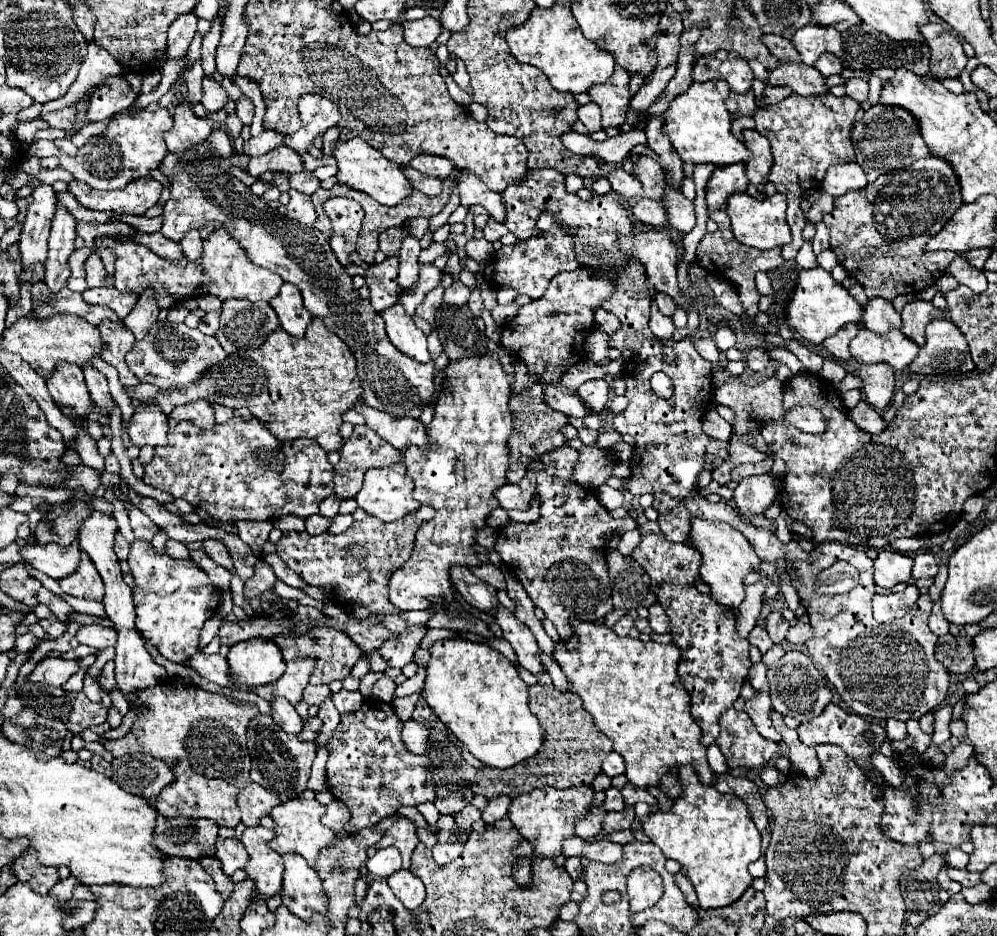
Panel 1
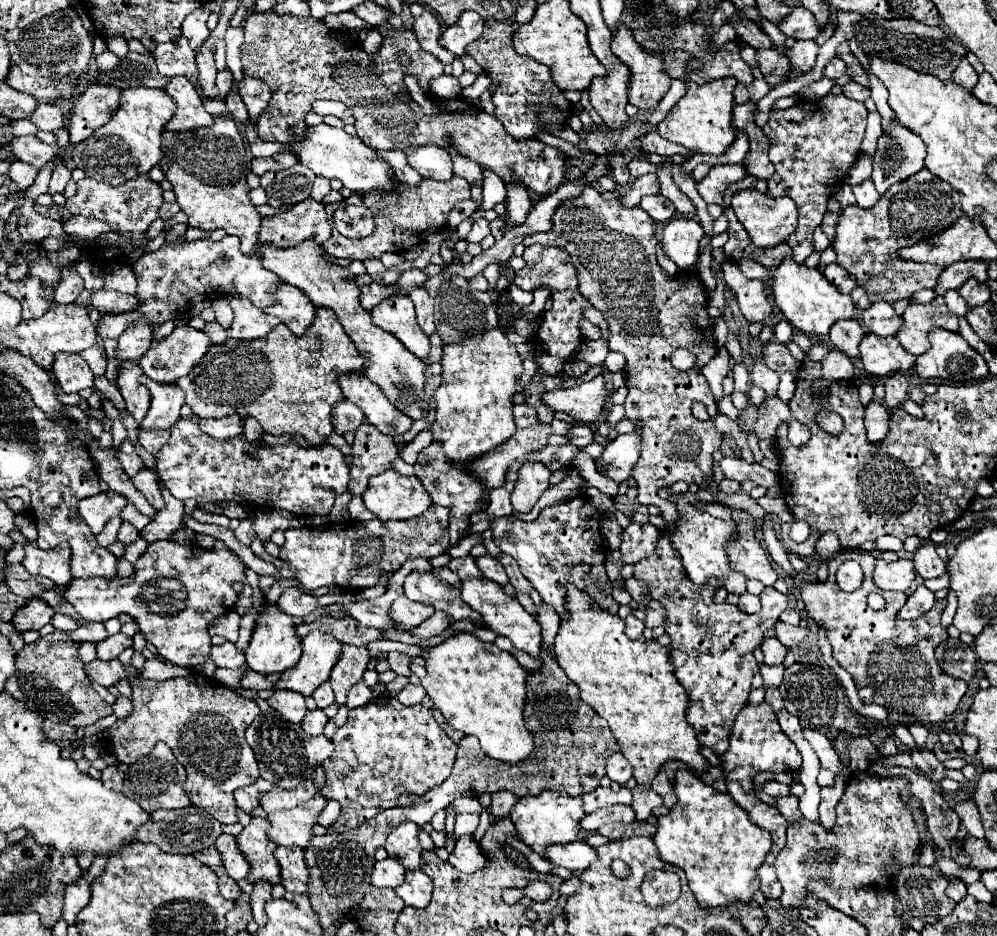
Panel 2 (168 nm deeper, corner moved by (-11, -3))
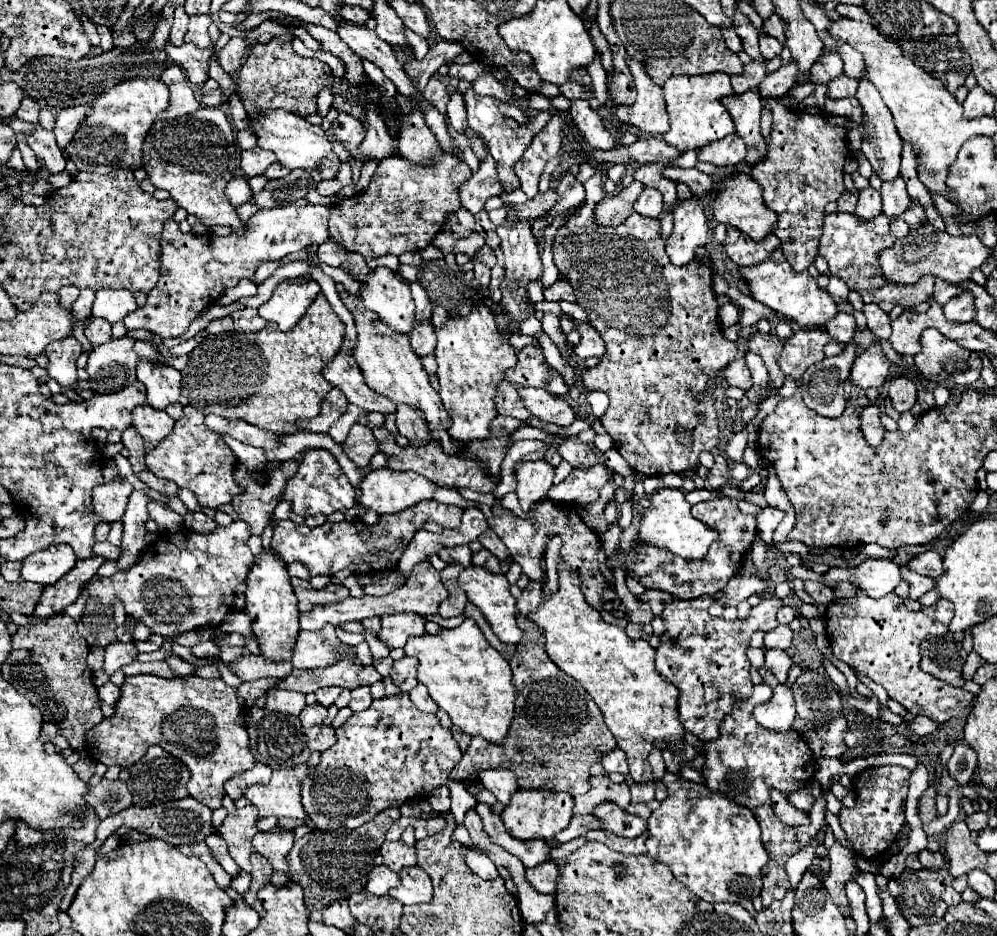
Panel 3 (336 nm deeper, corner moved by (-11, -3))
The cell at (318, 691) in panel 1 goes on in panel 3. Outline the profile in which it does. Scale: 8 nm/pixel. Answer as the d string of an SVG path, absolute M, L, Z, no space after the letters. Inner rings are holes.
M329 686L329 688L319 688L317 692L315 692L315 696L317 696L317 700L325 706L325 708L329 708L335 700L337 700L337 696L341 694L341 688L337 688L337 686Z

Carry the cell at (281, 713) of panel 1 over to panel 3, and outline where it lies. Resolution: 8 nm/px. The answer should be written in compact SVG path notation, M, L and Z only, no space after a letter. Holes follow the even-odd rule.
M273 688L271 692L267 692L265 710L275 710L275 712L299 716L299 712L303 708L305 708L305 694L291 692L291 690L281 690L281 688Z

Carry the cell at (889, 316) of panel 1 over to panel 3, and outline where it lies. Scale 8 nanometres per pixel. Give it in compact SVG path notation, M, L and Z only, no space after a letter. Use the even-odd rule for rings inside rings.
M865 304L863 314L867 318L867 328L873 334L877 334L879 338L889 338L891 336L891 318L877 304Z

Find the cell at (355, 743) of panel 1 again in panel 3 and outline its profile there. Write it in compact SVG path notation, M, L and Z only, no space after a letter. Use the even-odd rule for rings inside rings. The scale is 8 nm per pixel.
M407 692L395 696L385 696L373 700L373 704L363 712L353 712L351 718L335 728L337 744L321 754L321 762L315 766L313 774L307 776L301 784L301 804L307 818L319 830L337 830L337 828L359 828L373 820L377 812L383 812L391 806L401 806L407 800L421 800L429 796L437 786L445 784L449 772L461 760L461 750L451 730L443 728L435 714L425 714L415 708Z

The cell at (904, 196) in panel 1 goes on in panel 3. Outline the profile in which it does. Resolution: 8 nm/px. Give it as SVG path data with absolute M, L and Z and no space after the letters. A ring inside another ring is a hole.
M915 202L913 208L909 208L909 212L905 212L905 216L897 216L897 218L887 218L885 214L873 218L871 222L861 222L857 220L855 214L827 214L823 220L823 234L819 238L819 256L825 258L825 262L829 264L829 270L833 276L841 278L849 290L855 290L863 296L863 302L869 304L877 304L881 306L885 312L891 312L893 306L917 306L921 302L927 302L931 298L933 292L933 280L931 276L923 276L917 284L891 284L881 276L881 268L879 268L879 260L877 254L883 248L889 248L893 244L893 240L907 236L913 228L919 228L925 224L925 212L919 208L919 204Z

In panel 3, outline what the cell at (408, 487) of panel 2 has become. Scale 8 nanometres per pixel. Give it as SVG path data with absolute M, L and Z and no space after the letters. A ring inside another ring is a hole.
M381 468L363 476L359 488L359 504L377 514L391 514L419 504L421 500L431 500L437 486L415 472L393 472Z

